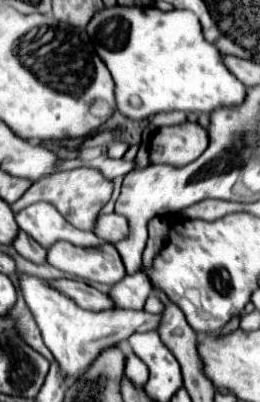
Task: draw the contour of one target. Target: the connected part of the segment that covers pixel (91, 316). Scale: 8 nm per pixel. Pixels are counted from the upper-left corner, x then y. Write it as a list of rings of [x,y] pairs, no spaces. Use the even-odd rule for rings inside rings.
[[[18,274],[18,278],[22,296],[42,332],[44,344],[50,348],[54,358],[60,362],[62,372],[68,376],[78,376],[104,348],[126,342],[134,332],[148,332],[158,328],[160,314],[148,314],[144,310],[82,310],[76,306],[76,302],[72,302],[72,298],[60,294],[60,290],[56,290],[48,280],[30,274]]]

